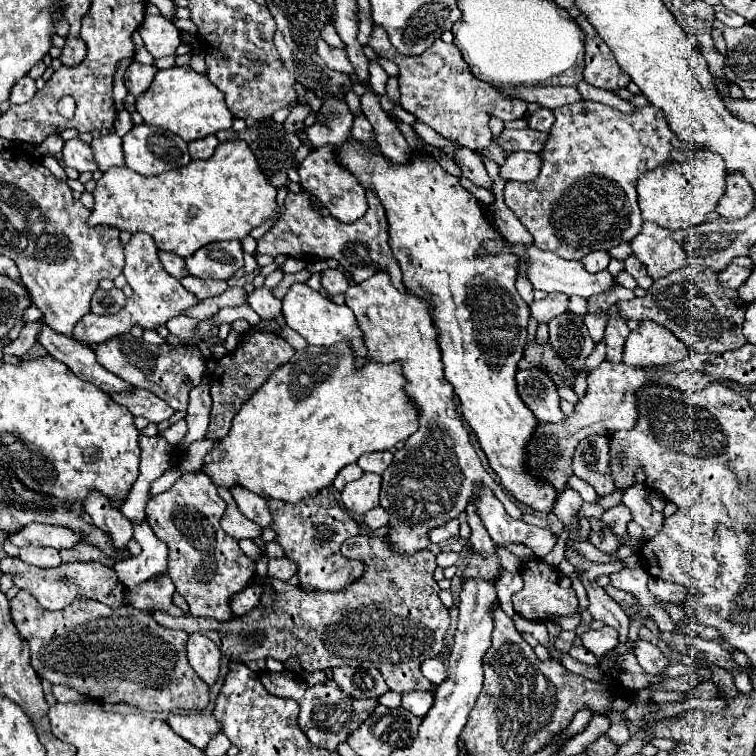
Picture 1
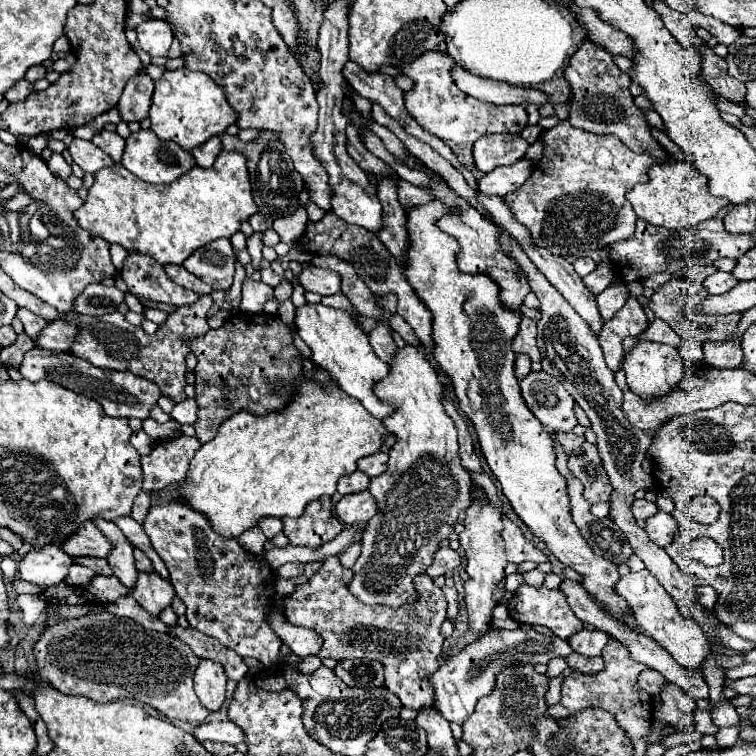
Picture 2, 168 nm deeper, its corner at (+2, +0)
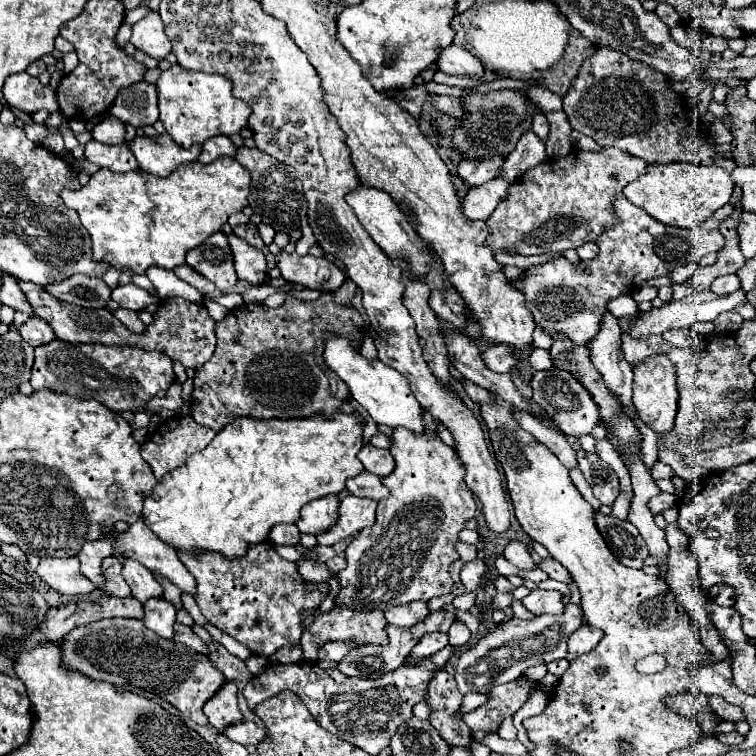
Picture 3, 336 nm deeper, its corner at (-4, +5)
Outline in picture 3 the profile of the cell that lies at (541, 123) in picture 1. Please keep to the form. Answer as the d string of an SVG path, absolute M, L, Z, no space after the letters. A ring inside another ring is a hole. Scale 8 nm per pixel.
M526 130L520 142L516 144L516 150L504 162L502 172L498 176L514 182L516 178L520 178L520 174L524 174L524 170L530 170L532 166L538 166L544 160L546 160L544 142L532 130Z

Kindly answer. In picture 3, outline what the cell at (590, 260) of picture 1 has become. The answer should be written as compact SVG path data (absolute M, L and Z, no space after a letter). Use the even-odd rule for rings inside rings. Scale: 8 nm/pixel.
M588 242L588 244L580 246L580 248L576 248L576 254L580 256L580 260L588 262L588 260L592 260L592 258L598 256L598 246L594 242Z

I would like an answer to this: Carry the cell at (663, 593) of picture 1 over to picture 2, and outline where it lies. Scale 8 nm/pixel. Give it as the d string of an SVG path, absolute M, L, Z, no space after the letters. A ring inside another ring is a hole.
M696 587L698 595L700 595L700 603L706 607L706 609L714 609L716 605L716 591L712 587Z

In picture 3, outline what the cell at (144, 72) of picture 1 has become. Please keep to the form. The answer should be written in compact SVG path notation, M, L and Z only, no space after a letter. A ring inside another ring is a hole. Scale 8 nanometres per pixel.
M144 80L122 88L110 106L110 114L122 118L122 122L142 128L158 120L158 94L156 86Z

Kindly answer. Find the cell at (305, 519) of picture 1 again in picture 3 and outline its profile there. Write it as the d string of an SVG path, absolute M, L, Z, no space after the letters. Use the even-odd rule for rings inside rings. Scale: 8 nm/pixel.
M324 496L318 500L312 500L302 508L302 516L296 522L298 530L304 534L322 534L324 530L330 530L330 526L336 524L338 518L338 496Z

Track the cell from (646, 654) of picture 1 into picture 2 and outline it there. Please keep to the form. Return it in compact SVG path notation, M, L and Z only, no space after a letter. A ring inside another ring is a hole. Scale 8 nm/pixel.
M674 683L664 687L662 705L654 709L654 719L664 719L676 727L676 733L690 731L694 727L694 701L686 695L686 691Z

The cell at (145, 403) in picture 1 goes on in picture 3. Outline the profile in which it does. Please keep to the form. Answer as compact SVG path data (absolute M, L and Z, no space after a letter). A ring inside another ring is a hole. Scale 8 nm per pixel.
M52 340L36 348L30 384L34 390L50 388L84 400L98 400L114 412L138 412L160 390L168 390L176 380L172 360L162 352L144 352L140 348L114 348L102 344L70 344Z

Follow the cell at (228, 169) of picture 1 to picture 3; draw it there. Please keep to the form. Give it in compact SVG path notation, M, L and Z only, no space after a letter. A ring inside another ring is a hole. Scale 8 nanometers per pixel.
M216 158L216 162L208 166L200 164L198 160L182 164L168 178L148 176L142 170L116 174L112 170L100 168L80 190L64 190L62 200L68 208L74 208L80 214L80 222L92 238L94 260L104 260L114 268L128 266L134 270L134 274L144 274L144 270L154 264L168 270L184 264L188 250L202 244L214 232L220 232L232 212L240 212L248 206L248 186L250 174L244 170L244 166L240 166L240 162L234 158Z

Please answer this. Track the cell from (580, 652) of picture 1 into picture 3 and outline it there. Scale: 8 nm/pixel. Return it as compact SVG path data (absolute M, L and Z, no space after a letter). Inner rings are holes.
M566 604L562 616L536 616L534 620L510 618L504 624L496 624L482 638L476 638L476 644L466 644L464 652L454 666L454 678L460 694L470 692L490 692L494 686L512 682L524 674L530 666L550 664L552 660L566 658L566 642L570 634L582 624L582 610L576 604Z

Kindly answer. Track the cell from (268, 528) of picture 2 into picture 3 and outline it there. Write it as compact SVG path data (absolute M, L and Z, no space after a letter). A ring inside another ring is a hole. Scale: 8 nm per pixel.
M276 524L270 530L270 542L272 544L286 544L286 546L296 546L298 544L298 528L294 524Z

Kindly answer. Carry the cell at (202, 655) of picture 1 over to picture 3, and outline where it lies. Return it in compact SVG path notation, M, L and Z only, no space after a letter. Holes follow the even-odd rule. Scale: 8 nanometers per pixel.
M224 682L224 690L220 690L220 694L214 694L204 704L204 714L208 716L210 724L218 732L224 732L226 726L242 720L242 714L238 710L238 702L236 702L236 692L238 692L238 688L234 682Z

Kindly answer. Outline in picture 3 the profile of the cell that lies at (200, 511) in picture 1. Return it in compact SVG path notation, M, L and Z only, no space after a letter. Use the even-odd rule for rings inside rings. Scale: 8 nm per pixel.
M270 542L248 546L244 558L220 558L220 554L184 554L176 550L178 558L188 566L188 572L196 580L196 602L204 618L250 648L252 654L272 656L284 644L298 644L302 634L302 608L316 608L328 594L328 586L308 584L296 572L296 564L280 558Z

